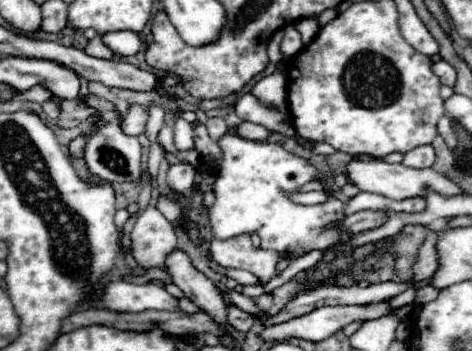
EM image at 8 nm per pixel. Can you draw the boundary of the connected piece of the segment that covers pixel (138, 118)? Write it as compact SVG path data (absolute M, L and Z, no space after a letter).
M131 104L127 114L123 116L123 132L129 136L139 136L145 132L147 120L149 120L149 110L141 104Z

